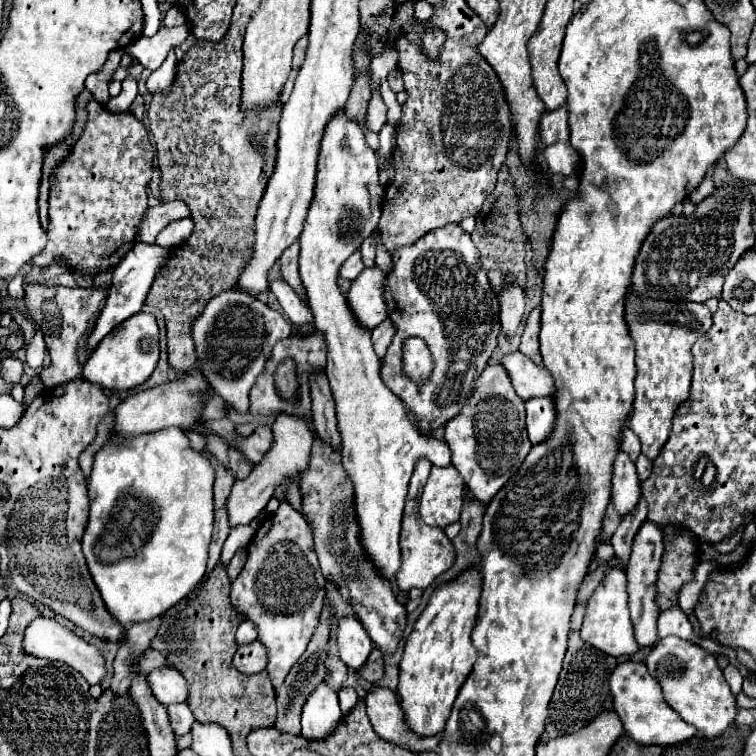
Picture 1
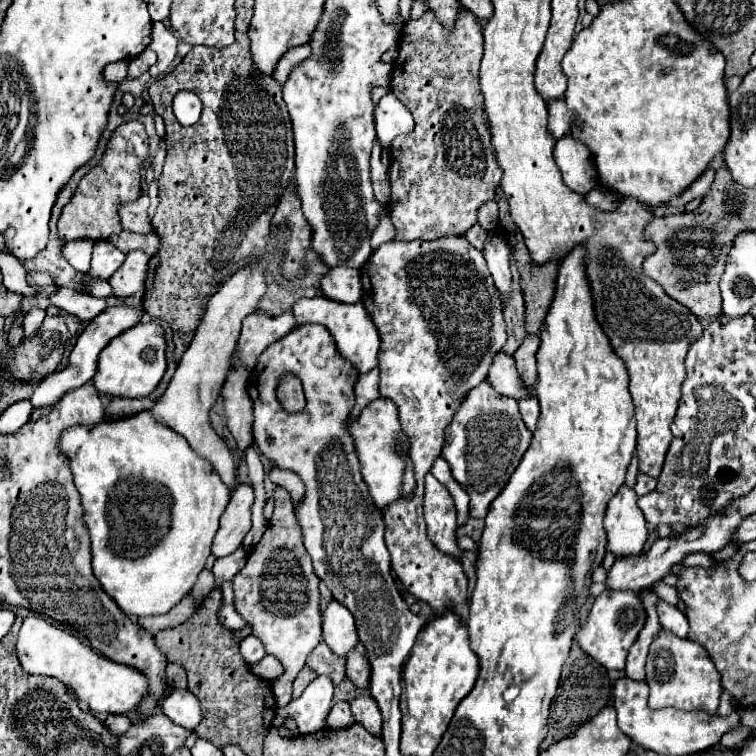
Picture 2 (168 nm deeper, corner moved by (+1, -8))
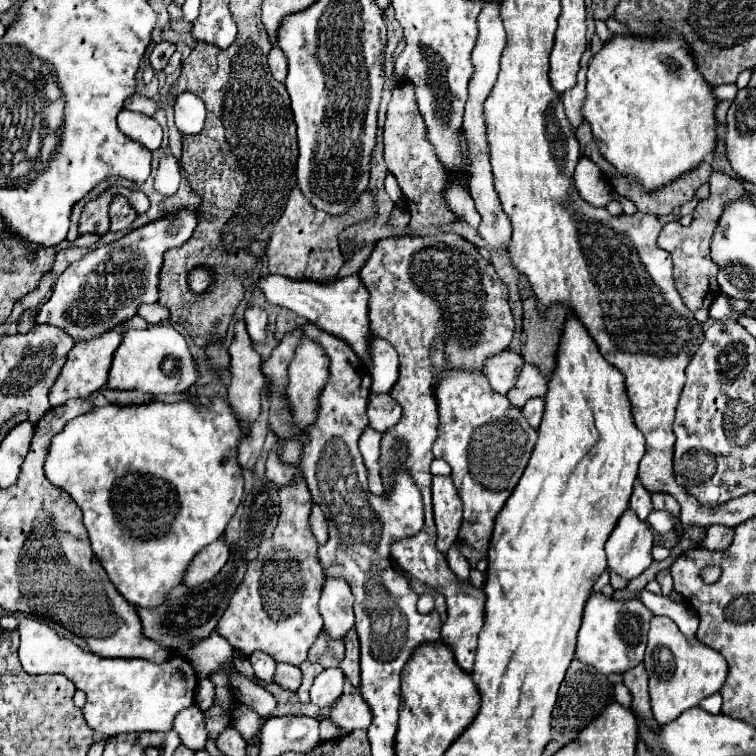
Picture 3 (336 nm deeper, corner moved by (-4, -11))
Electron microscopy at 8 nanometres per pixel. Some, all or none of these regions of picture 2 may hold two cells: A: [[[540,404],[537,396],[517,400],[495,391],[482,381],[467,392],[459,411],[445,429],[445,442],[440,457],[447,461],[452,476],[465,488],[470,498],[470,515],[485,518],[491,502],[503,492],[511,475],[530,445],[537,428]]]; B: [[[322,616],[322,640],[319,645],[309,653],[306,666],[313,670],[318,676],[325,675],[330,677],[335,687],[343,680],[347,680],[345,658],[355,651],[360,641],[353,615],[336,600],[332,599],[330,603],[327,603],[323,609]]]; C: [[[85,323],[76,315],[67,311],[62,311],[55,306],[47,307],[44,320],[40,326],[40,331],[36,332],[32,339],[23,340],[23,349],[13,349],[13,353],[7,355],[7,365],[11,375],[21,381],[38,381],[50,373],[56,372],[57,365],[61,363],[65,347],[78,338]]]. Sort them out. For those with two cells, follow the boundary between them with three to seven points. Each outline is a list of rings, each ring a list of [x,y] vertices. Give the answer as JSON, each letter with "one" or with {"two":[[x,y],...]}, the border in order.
{"A":{"two":[[518,400],[520,417],[531,433]]},"B":{"two":[[322,639],[333,652],[344,658]]},"C":"one"}

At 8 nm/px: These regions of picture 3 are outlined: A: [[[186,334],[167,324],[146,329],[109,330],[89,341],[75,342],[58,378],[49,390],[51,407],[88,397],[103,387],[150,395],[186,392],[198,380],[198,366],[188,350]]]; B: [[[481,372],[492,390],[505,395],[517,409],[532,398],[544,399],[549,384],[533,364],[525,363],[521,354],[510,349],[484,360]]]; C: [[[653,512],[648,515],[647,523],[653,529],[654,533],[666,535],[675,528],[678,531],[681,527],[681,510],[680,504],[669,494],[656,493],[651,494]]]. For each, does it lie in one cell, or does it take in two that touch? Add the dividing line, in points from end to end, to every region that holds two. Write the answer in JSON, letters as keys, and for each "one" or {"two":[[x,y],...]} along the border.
{"A":{"two":[[122,331],[121,340],[111,359],[106,382],[107,386]]},"B":{"two":[[524,362],[517,380],[505,395]]},"C":{"two":[[653,510],[667,511],[673,518],[675,527]]}}

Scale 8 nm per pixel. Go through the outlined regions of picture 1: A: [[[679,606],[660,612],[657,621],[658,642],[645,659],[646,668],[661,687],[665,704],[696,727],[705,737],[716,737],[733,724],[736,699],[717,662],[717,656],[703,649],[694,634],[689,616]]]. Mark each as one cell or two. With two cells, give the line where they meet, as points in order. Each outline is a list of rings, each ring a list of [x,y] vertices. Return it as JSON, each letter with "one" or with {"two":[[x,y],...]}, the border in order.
{"A":{"two":[[659,639],[668,634],[673,634],[690,641],[698,641]]}}

